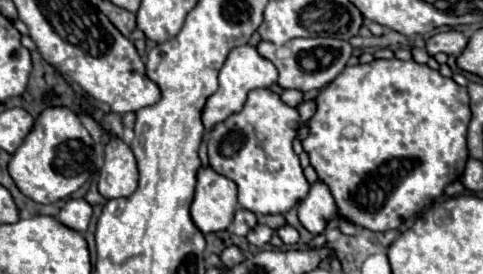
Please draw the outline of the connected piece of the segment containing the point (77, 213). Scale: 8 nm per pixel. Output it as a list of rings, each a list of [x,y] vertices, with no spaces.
[[[78,198],[66,202],[66,206],[58,214],[58,220],[76,232],[86,232],[90,224],[90,216],[92,216],[92,206],[86,200]]]

